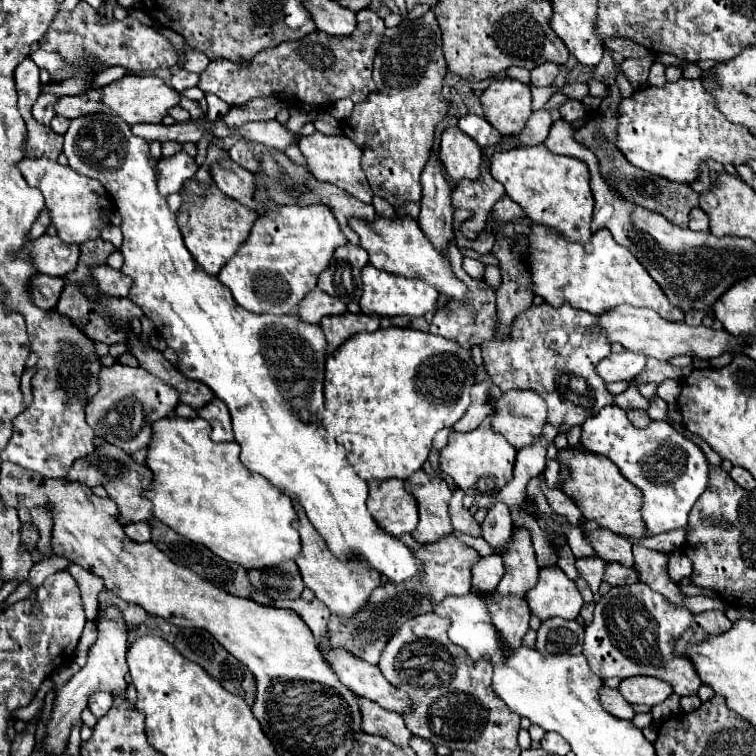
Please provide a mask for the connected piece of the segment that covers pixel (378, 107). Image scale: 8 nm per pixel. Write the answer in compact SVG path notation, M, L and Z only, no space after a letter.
M428 10L416 20L406 20L396 28L386 28L374 58L372 78L376 92L366 102L356 104L352 116L342 124L344 136L362 148L362 170L372 192L392 206L422 198L420 174L428 162L434 128L448 114L448 100L442 96L446 60L442 52L440 26Z

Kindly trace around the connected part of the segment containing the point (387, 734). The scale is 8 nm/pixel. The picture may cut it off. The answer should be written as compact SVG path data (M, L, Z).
M358 698L358 702L360 702L360 712L362 712L362 730L364 732L378 734L400 746L408 746L412 734L408 732L404 718L400 714L382 710L380 706L376 706L376 702L366 700L366 698Z

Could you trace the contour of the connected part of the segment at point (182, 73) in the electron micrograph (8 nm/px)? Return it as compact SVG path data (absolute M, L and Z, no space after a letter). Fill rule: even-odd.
M178 70L178 72L172 74L172 84L170 86L176 92L182 92L186 88L194 88L196 84L198 84L198 74L192 74L188 70Z

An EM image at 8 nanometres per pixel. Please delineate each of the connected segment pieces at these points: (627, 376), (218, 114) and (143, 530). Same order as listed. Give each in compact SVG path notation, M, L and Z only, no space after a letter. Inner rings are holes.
M624 350L620 354L608 354L608 358L600 360L596 366L596 374L604 378L604 382L616 382L616 380L634 380L644 370L646 358L642 354Z
M205 93L205 99L208 104L207 113L202 118L196 120L196 122L203 120L214 121L225 116L230 110L230 106L216 95Z
M132 522L124 526L124 532L134 542L148 542L150 540L150 526L146 522Z

